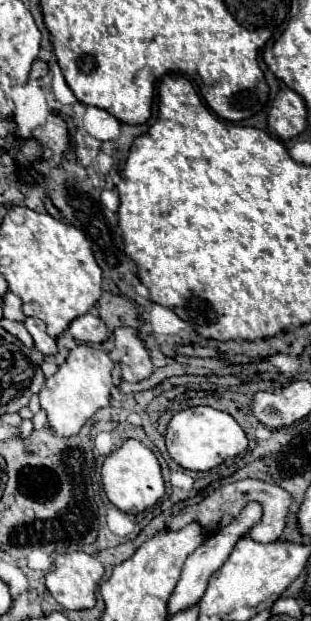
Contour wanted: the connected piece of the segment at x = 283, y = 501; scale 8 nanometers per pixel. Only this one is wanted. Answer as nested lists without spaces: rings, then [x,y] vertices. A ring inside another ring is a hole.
[[[253,478],[239,480],[239,482],[233,482],[233,484],[225,484],[219,490],[215,490],[215,494],[203,498],[199,504],[189,506],[183,514],[171,516],[171,522],[167,524],[167,530],[181,530],[187,524],[197,522],[205,536],[213,536],[213,534],[221,532],[229,522],[233,522],[233,518],[237,518],[237,514],[241,514],[241,510],[249,502],[261,502],[263,516],[261,516],[261,522],[257,522],[257,526],[253,526],[253,530],[249,530],[249,534],[245,534],[245,538],[253,538],[255,542],[275,542],[283,532],[285,516],[287,516],[289,506],[291,506],[291,496],[281,486],[261,482],[261,480],[253,480]]]

